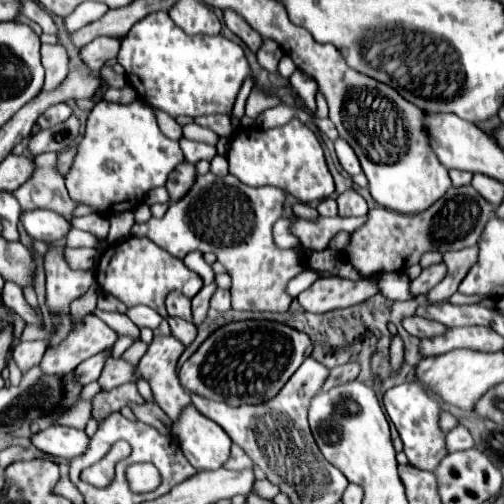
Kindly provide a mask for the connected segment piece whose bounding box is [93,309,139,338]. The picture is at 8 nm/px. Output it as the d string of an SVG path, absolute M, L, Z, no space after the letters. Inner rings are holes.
M95 309L93 314L113 328L117 334L129 334L129 336L133 336L133 338L139 336L139 328L137 328L125 314L106 312L99 309Z

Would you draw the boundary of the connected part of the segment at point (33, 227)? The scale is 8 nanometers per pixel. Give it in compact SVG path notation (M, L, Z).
M23 210L19 220L23 224L23 230L31 238L43 240L49 244L67 236L67 232L71 228L71 224L53 210Z

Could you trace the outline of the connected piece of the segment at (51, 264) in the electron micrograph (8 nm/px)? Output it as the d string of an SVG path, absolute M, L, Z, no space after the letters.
M51 246L51 250L45 254L45 274L47 274L45 306L51 318L57 318L59 314L67 312L69 304L81 298L95 282L93 270L79 272L79 270L71 270L65 264L61 256L61 246Z

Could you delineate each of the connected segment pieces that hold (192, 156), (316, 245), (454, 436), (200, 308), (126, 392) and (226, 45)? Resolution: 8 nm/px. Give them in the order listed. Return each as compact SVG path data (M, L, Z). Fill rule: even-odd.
M181 138L179 144L181 144L181 150L183 150L185 160L191 162L191 164L197 164L200 160L211 161L217 154L215 146L203 144L203 142Z
M293 216L293 234L299 236L301 246L305 250L325 250L329 248L329 242L335 238L337 232L355 232L365 222L365 216L361 218L319 218L317 222L303 220L299 216Z
M455 426L449 434L447 434L447 446L449 446L449 452L457 452L457 450L469 450L475 446L475 440L469 432L469 428L465 426Z
M215 282L209 284L209 286L203 286L203 288L197 292L197 296L193 298L193 324L195 324L195 326L199 326L199 324L205 320L207 308L209 308L209 298L211 298L213 290L215 290Z
M121 384L109 392L99 392L93 400L93 416L101 422L109 412L121 410L127 400L137 402L137 404L145 402L135 384Z
M167 12L149 14L133 24L121 40L117 62L125 68L127 80L137 90L139 98L173 118L229 114L237 92L249 74L249 64L239 44L221 34L189 36L173 24Z

